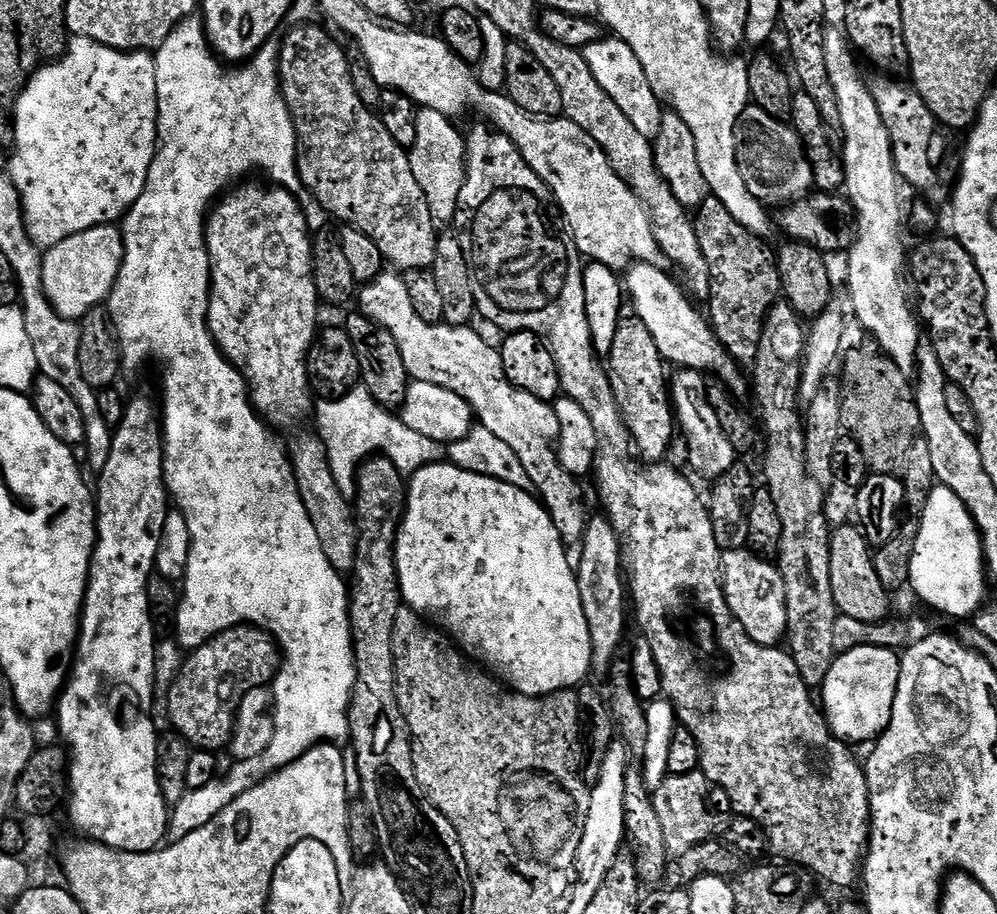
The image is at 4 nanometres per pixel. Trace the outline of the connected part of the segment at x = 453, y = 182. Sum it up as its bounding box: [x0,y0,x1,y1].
[408,108,466,226]

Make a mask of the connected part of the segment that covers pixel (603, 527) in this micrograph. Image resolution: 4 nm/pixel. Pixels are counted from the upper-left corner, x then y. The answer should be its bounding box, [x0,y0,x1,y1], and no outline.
[575,523,626,677]

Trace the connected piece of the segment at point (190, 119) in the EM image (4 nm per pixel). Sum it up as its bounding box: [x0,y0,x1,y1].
[106,14,356,841]

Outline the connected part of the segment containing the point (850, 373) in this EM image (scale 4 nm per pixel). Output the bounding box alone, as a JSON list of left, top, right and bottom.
[840,342,921,473]

